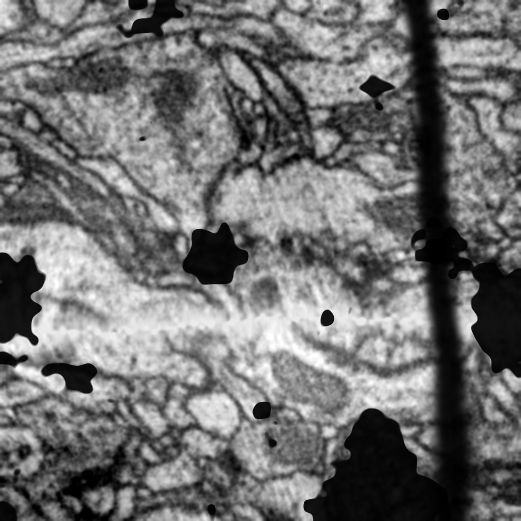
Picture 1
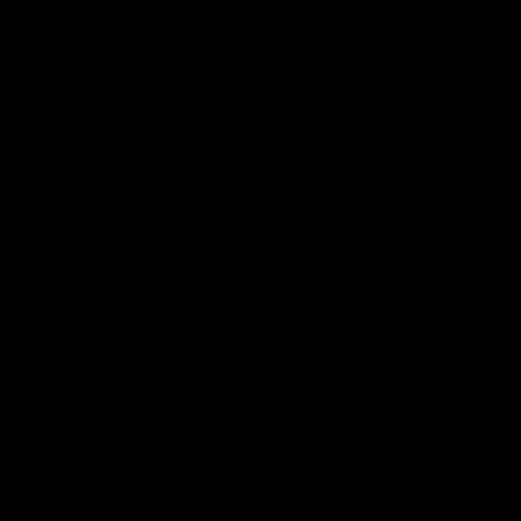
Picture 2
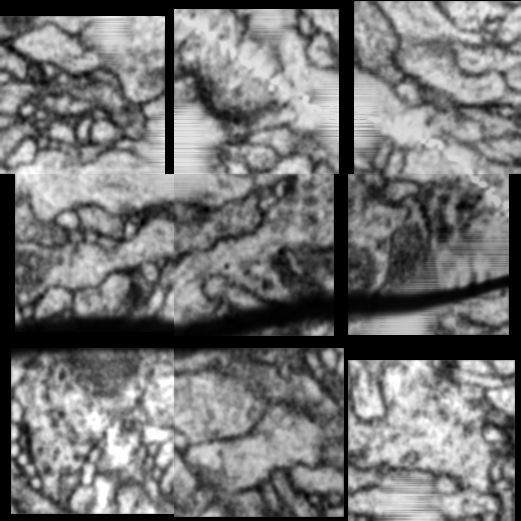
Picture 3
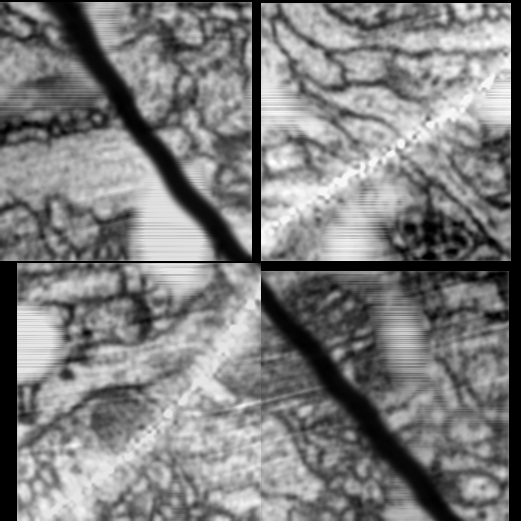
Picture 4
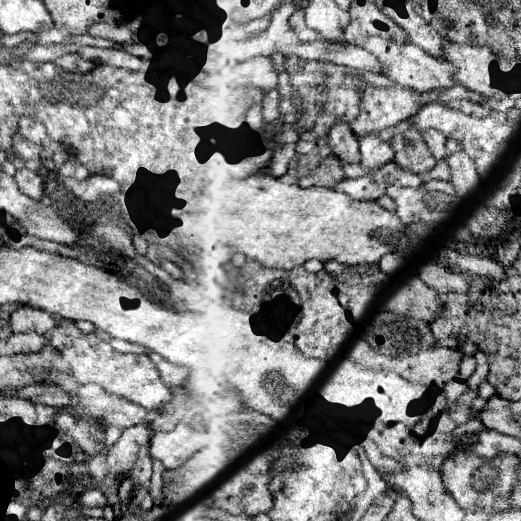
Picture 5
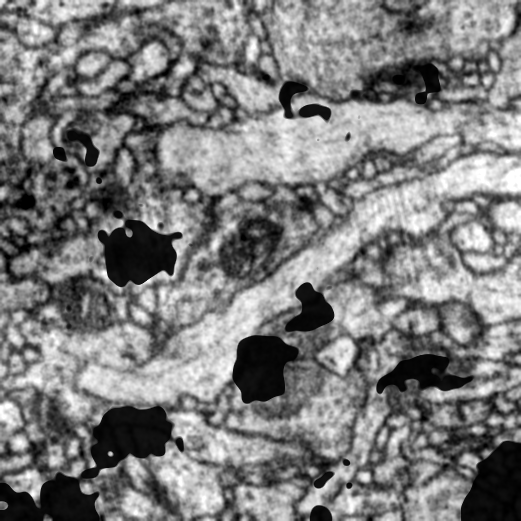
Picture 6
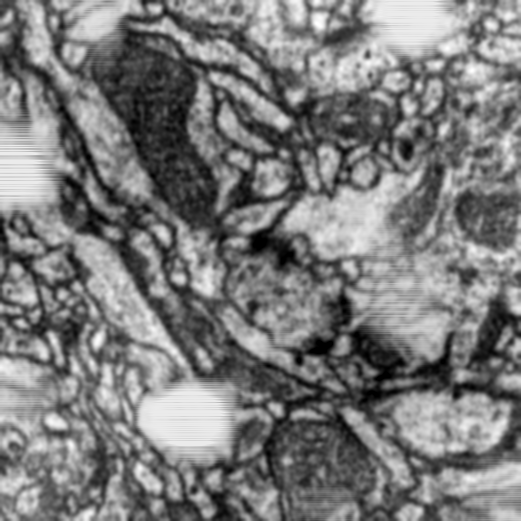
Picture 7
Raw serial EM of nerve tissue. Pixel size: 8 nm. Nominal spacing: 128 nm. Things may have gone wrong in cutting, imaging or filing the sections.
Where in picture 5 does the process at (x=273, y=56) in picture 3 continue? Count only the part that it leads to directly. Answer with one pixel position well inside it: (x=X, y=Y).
(x=323, y=14)

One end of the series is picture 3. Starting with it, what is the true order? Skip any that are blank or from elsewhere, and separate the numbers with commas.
3, 4, 6, 5, 1, 7

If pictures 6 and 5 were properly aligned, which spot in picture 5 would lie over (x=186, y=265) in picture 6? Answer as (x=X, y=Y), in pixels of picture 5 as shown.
(x=331, y=315)

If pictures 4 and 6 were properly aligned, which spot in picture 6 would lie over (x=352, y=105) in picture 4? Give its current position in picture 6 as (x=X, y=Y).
(x=101, y=27)

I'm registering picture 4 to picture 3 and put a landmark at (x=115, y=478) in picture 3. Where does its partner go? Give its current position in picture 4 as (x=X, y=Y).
(x=150, y=520)

